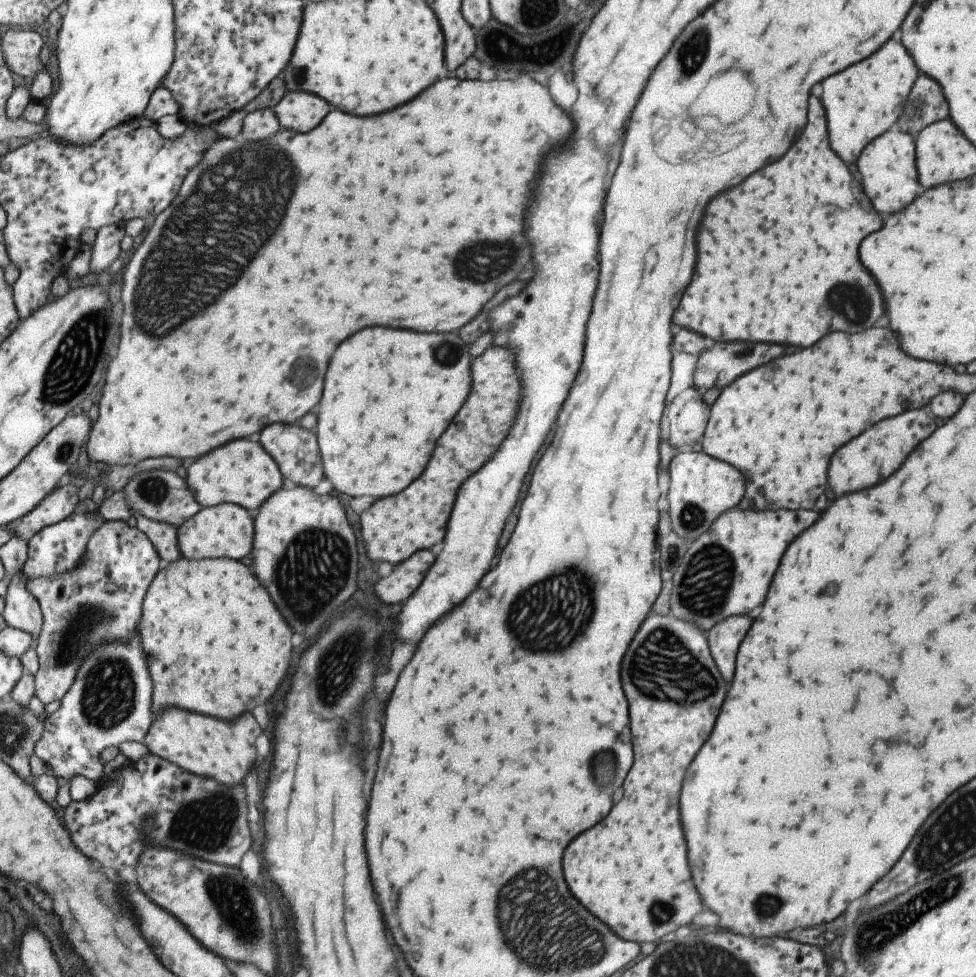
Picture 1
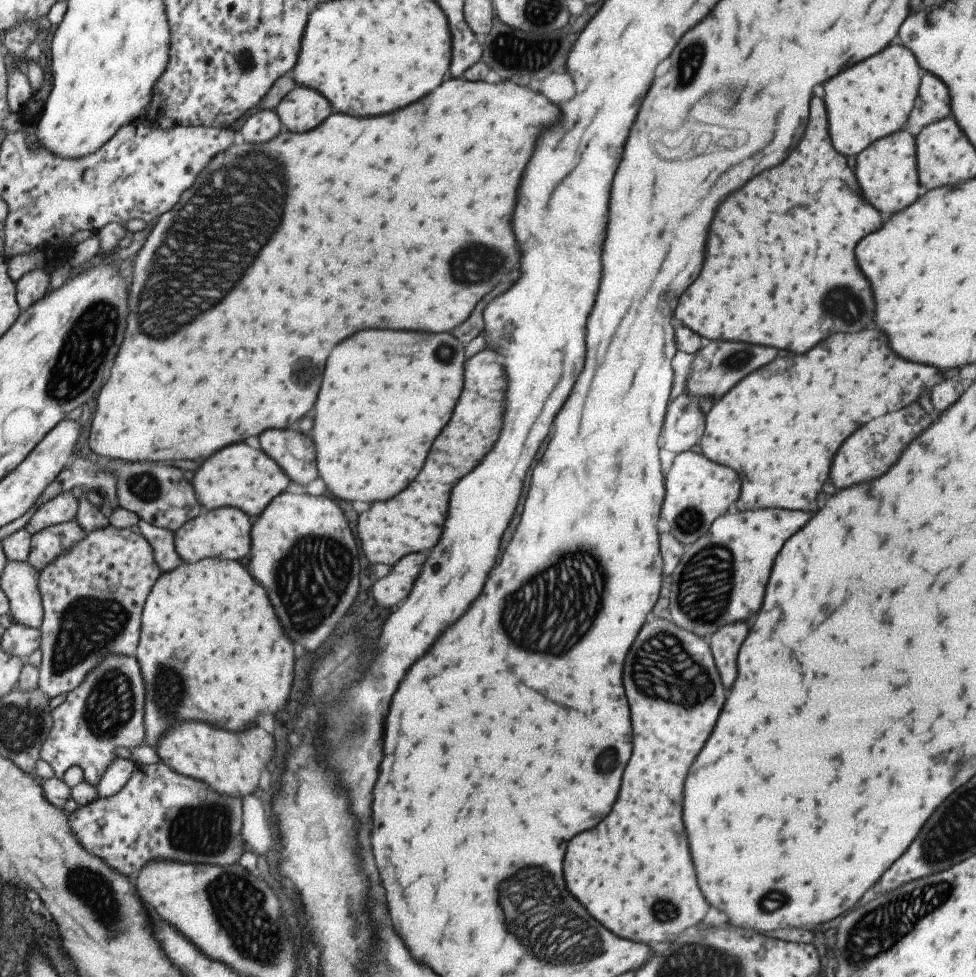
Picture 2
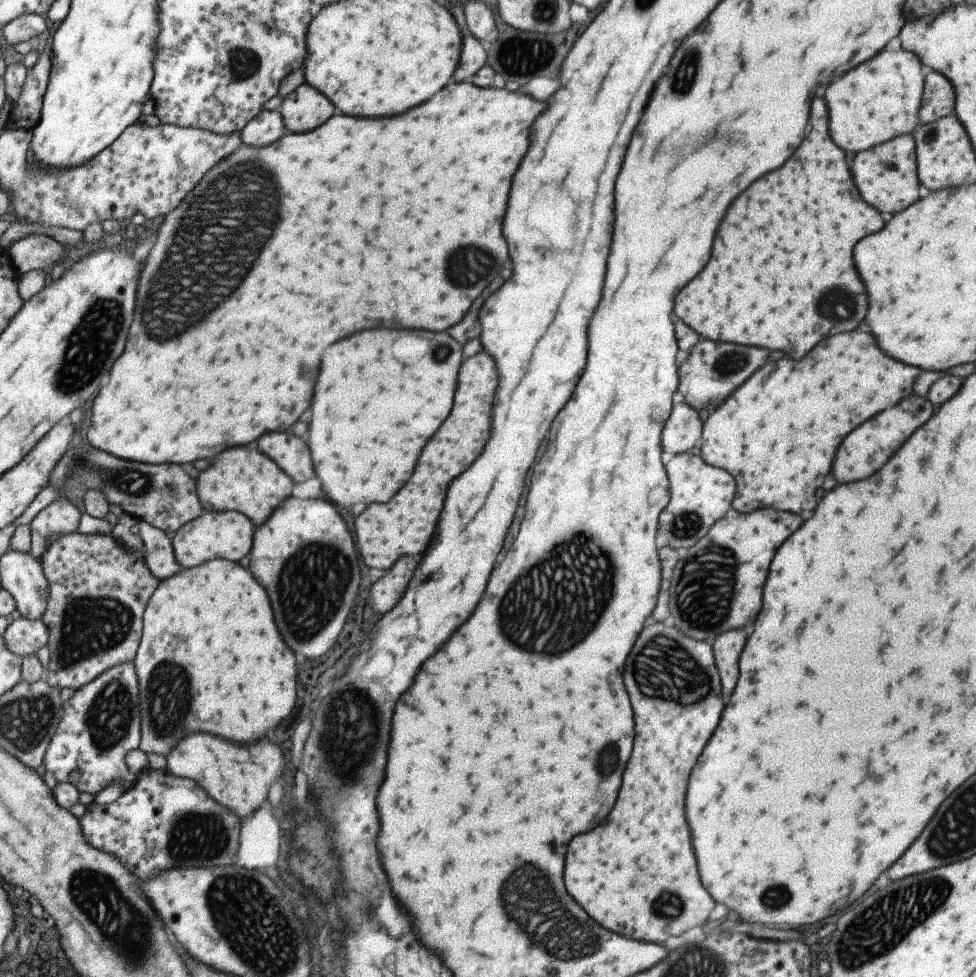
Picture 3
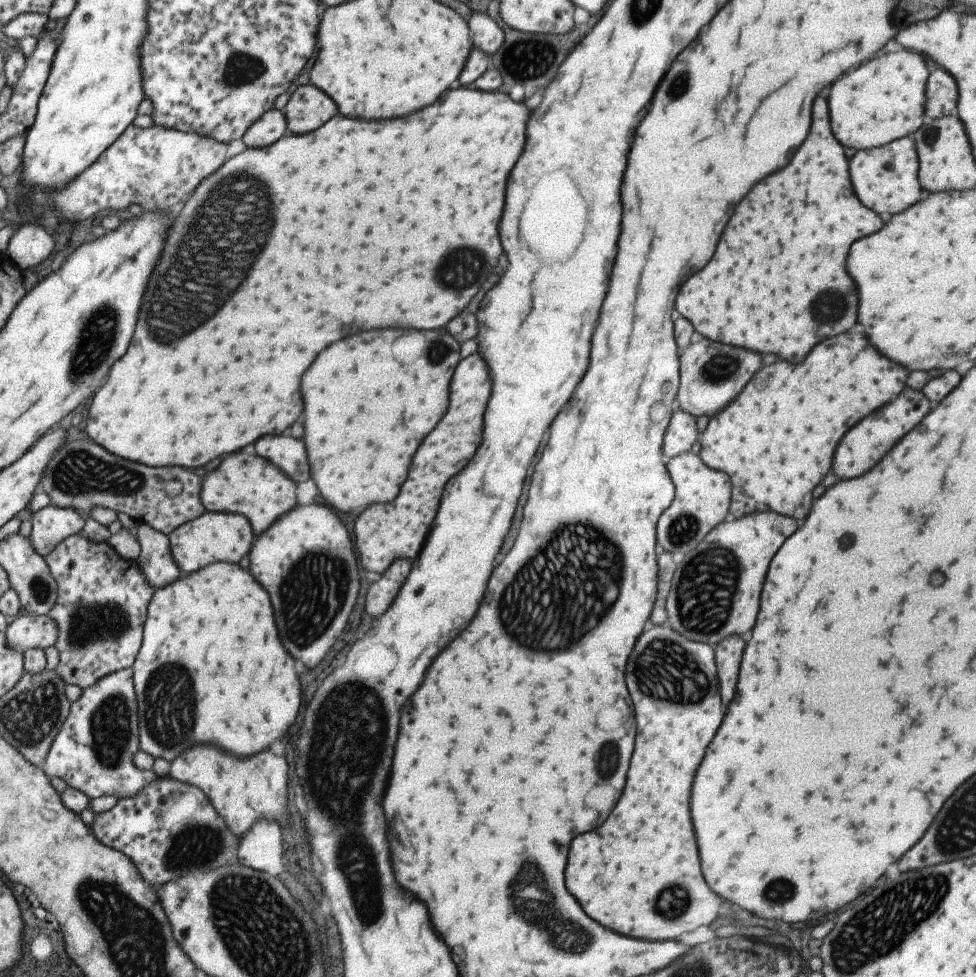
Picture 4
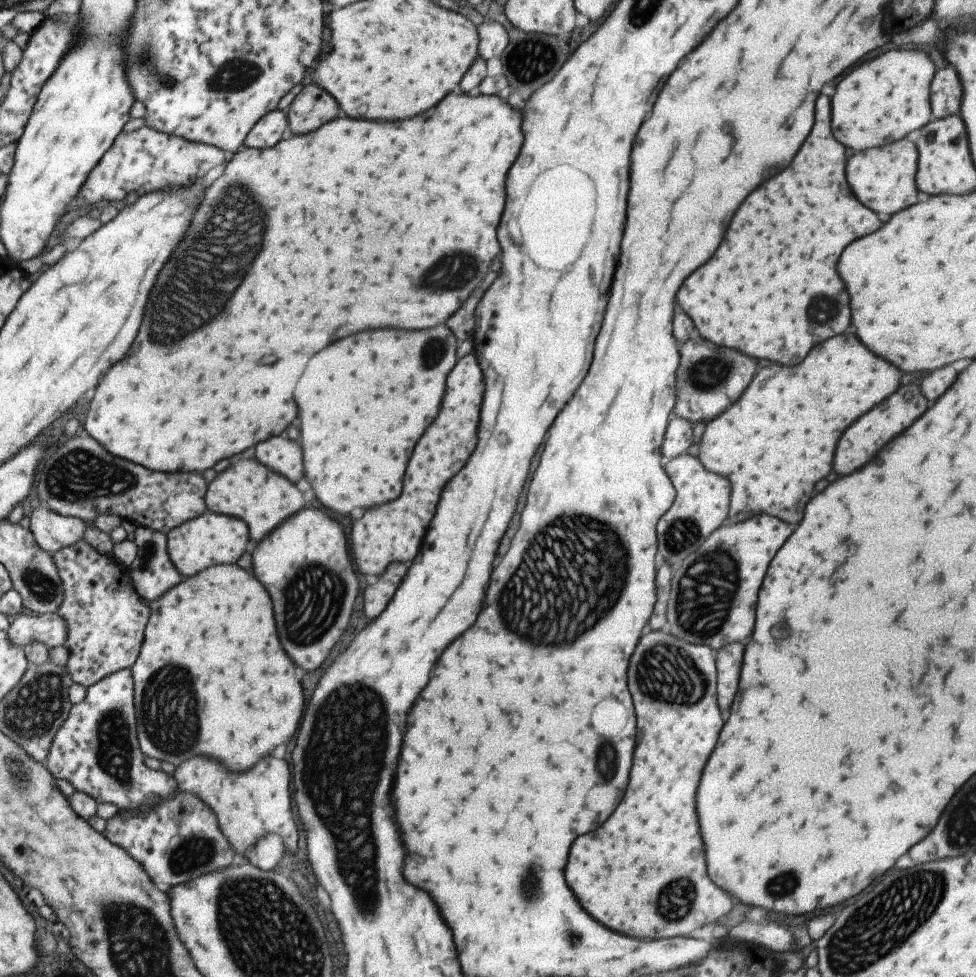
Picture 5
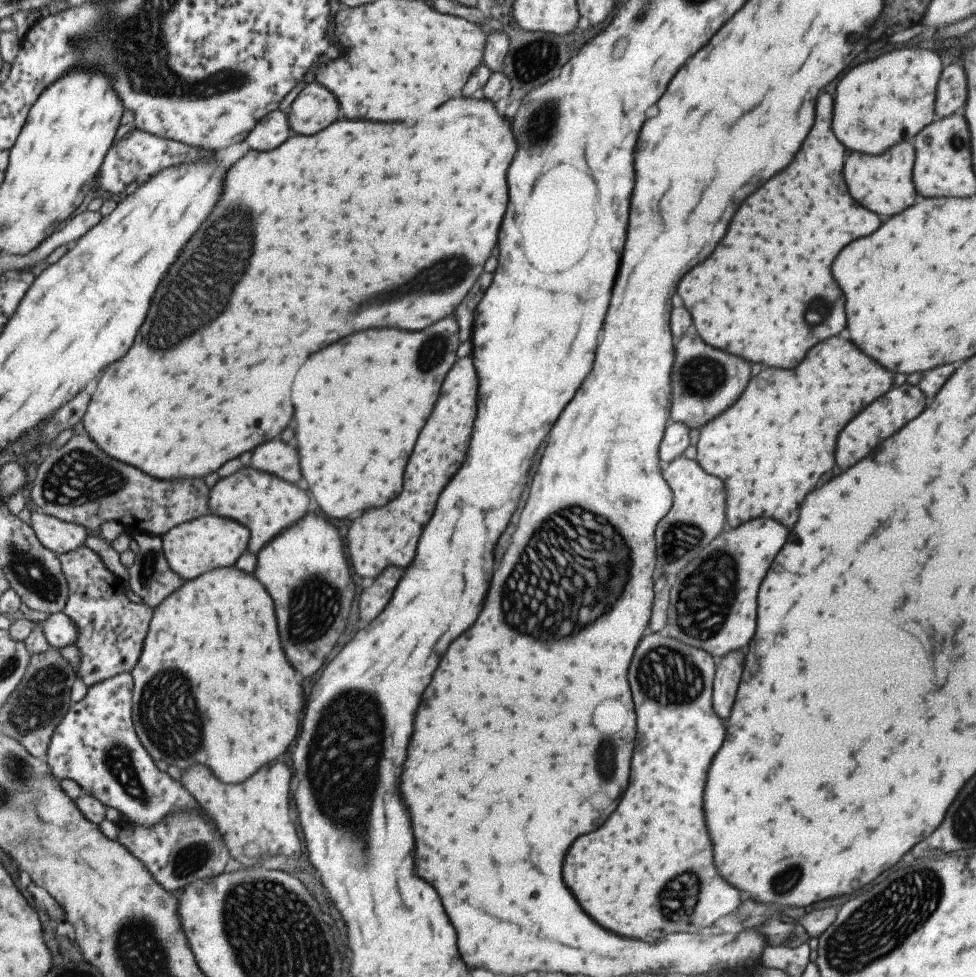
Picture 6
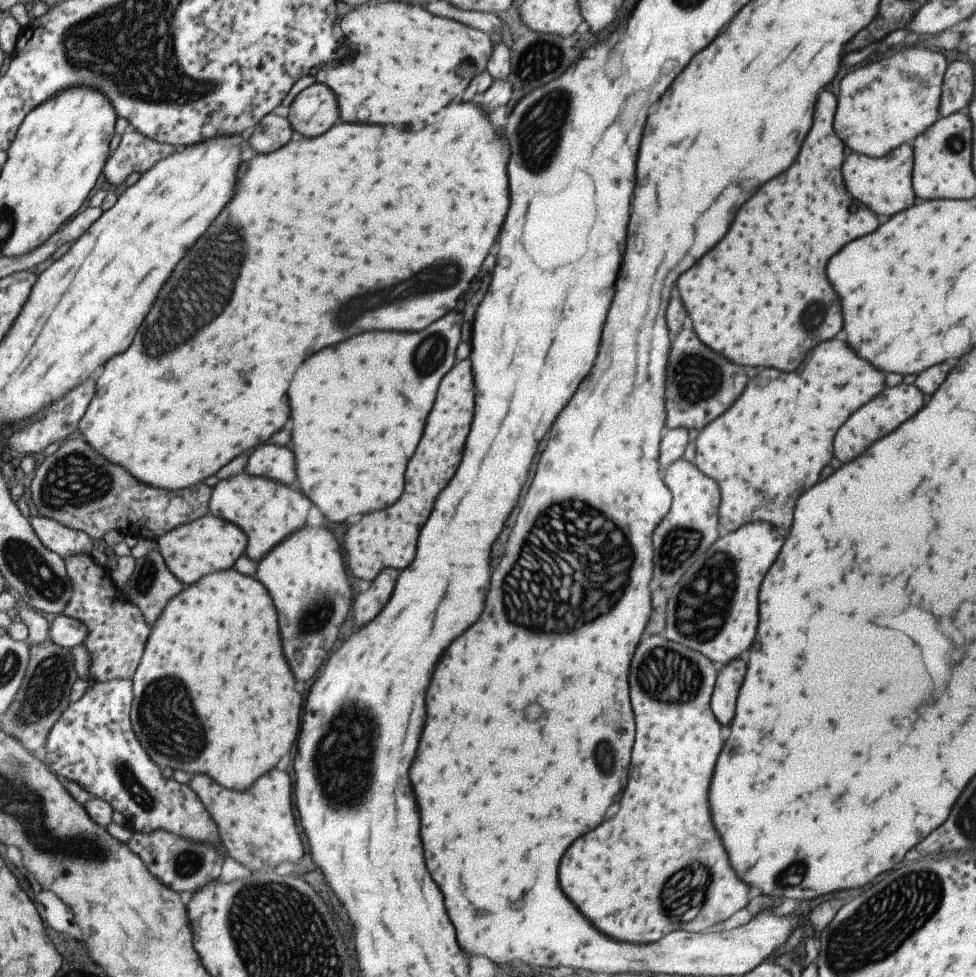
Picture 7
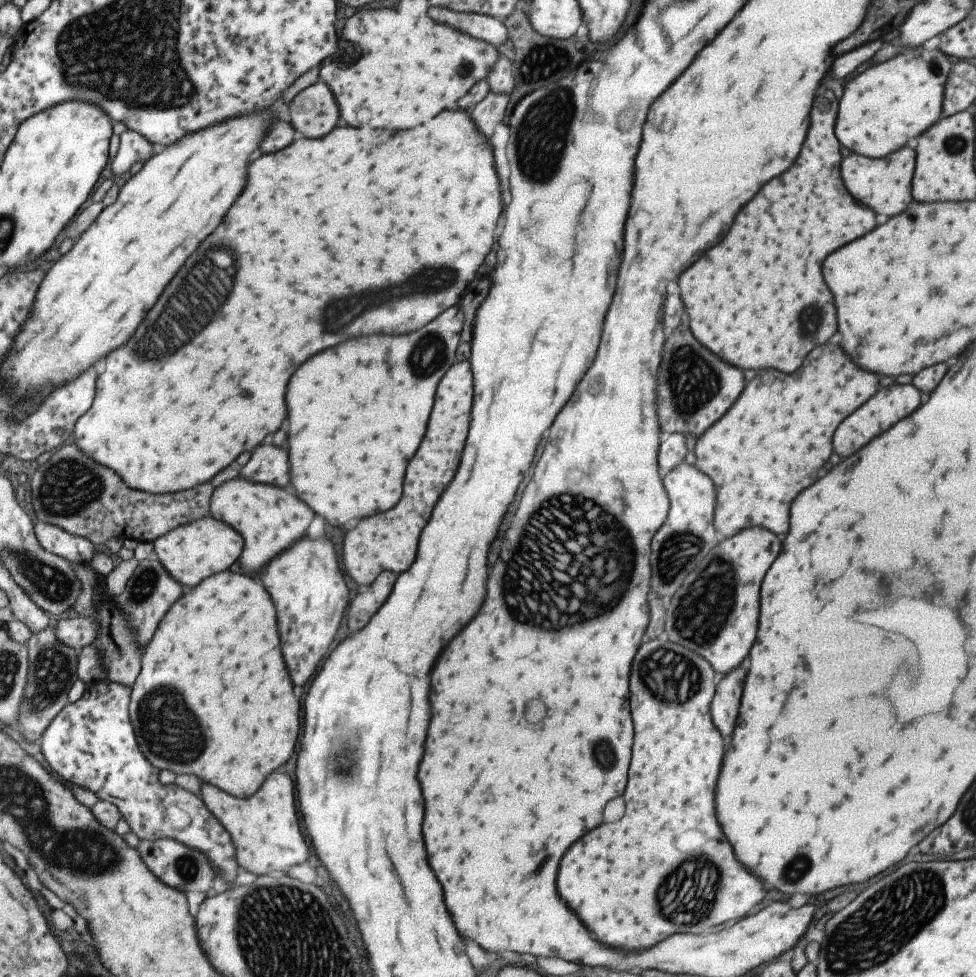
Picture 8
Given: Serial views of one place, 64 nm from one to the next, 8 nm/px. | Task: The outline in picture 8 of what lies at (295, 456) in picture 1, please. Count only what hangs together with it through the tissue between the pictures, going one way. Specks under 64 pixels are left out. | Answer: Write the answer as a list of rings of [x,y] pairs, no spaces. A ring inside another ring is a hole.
[[[257,446],[251,452],[249,462],[241,468],[241,476],[253,482],[287,486],[289,482],[287,452],[275,446]]]

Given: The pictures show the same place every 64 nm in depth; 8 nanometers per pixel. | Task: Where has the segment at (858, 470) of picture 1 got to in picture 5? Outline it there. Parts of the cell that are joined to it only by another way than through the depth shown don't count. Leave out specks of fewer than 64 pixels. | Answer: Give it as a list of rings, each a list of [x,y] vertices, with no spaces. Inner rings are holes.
[[[913,384],[901,386],[893,396],[889,396],[887,400],[883,400],[881,404],[871,408],[867,414],[863,414],[859,420],[855,420],[845,430],[845,434],[841,434],[837,448],[835,448],[835,456],[833,456],[833,470],[839,476],[855,472],[863,464],[867,464],[891,438],[895,438],[899,432],[903,432],[907,426],[911,426],[915,422],[915,418],[919,418],[925,410],[927,410],[927,400],[921,396],[919,388]]]

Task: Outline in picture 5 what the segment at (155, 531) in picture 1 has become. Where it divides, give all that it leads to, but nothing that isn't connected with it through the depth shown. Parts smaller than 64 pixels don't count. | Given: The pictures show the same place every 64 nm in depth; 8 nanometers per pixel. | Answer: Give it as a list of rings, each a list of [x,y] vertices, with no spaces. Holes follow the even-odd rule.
[[[137,527],[133,536],[137,551],[128,567],[128,576],[135,593],[147,602],[153,601],[183,577],[169,561],[165,535],[151,528]]]

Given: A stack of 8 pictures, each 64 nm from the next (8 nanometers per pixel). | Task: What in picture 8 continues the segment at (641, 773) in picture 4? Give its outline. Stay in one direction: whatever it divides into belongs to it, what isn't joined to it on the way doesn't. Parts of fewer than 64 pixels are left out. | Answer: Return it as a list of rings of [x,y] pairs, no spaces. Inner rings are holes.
[[[667,640],[643,642],[633,658],[629,704],[635,734],[627,786],[621,796],[625,812],[617,822],[601,824],[575,840],[557,870],[559,896],[601,944],[640,951],[675,932],[701,934],[711,926],[743,916],[765,894],[761,882],[737,864],[713,812],[713,786],[721,766],[723,738],[713,728],[709,702],[719,678],[704,658]]]

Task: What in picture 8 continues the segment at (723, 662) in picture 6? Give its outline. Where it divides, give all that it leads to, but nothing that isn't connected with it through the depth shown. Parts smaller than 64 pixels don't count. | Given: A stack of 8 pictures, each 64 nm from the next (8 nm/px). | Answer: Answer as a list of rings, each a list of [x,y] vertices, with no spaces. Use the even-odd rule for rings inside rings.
[[[733,668],[723,676],[711,699],[711,718],[721,736],[729,736],[735,726],[735,716],[739,710],[741,686],[743,686],[743,668]]]

